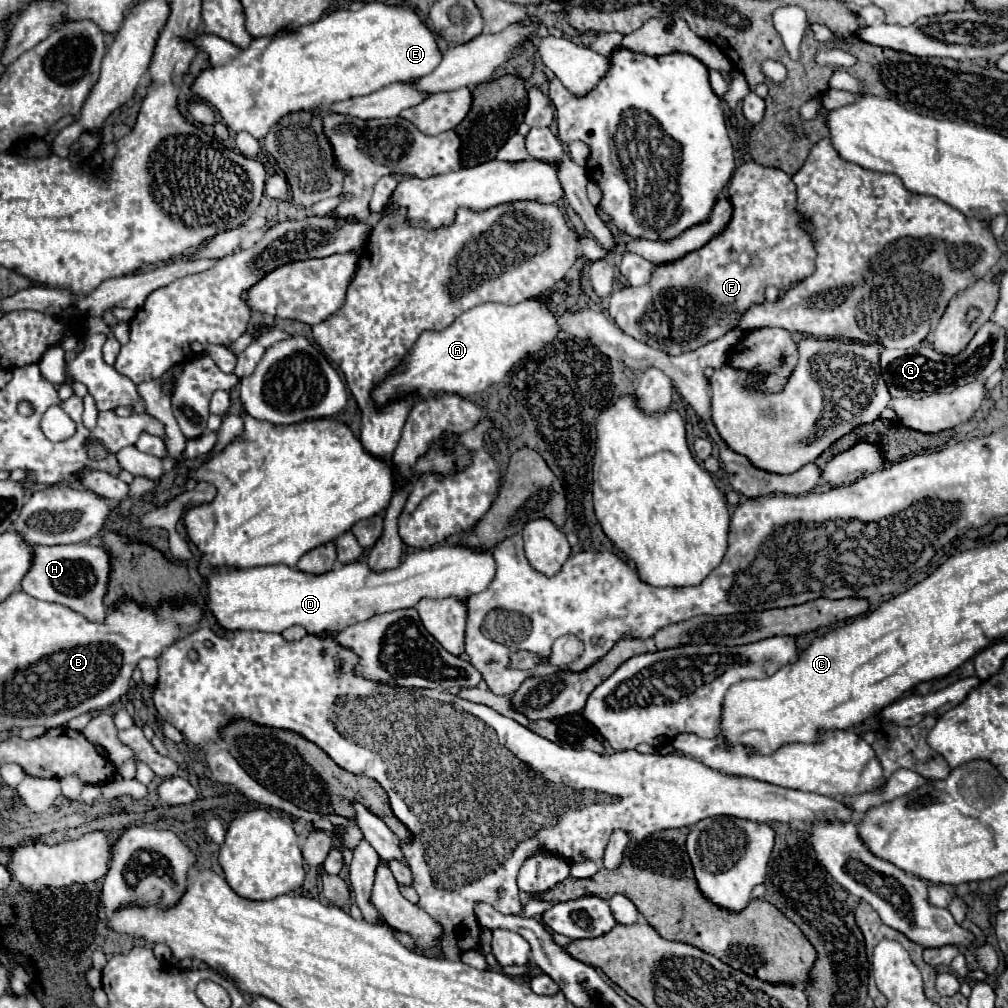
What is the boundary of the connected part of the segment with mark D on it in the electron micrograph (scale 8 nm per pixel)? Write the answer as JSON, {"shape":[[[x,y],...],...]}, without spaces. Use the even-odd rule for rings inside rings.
{"shape":[[[436,546],[430,550],[416,550],[408,554],[398,568],[386,570],[386,572],[372,572],[364,562],[350,562],[340,564],[334,570],[312,576],[304,574],[300,570],[294,570],[286,564],[274,564],[274,566],[254,566],[254,568],[242,568],[242,570],[222,570],[206,578],[206,604],[218,624],[224,630],[236,632],[236,630],[260,630],[260,632],[284,632],[286,628],[300,624],[308,632],[320,632],[326,630],[332,634],[332,640],[338,632],[342,632],[348,626],[354,626],[358,622],[364,622],[372,618],[374,614],[412,608],[422,598],[446,598],[446,596],[458,596],[466,600],[472,594],[482,592],[490,580],[494,578],[494,558],[490,552],[478,552],[464,546]]]}

